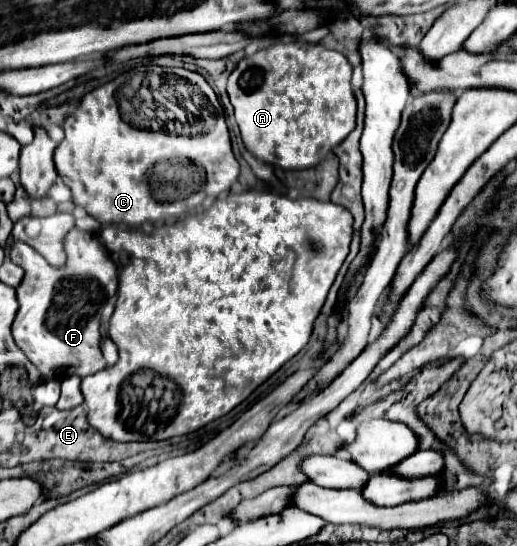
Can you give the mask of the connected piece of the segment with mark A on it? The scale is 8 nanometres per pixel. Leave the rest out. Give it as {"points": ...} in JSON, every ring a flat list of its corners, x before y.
{"points":[[299,38,297,40,279,40,251,56,245,56,237,66,235,70,231,72,229,76,229,82,227,82,227,94,229,94,229,100,235,108,235,118,237,118,237,124,239,124,239,130,241,130,241,138,245,142,245,148,255,154,259,160,271,164,271,166,279,166,283,170,305,170,305,168,313,168,317,166,339,142,343,142,343,138,347,138,347,134,355,128,355,112,357,112,357,102,355,102,355,96,351,92,351,64,347,62,347,58,337,52,337,50,327,50,325,46,321,44,305,44,305,46,299,46]]}

